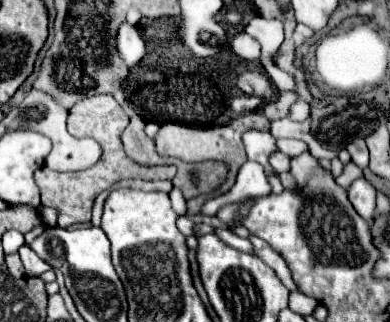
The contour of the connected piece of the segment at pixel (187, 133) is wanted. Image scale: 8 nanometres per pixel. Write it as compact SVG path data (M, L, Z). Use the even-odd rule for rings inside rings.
M249 112L249 114L241 114L239 118L231 120L231 124L225 124L225 126L215 126L215 128L207 128L207 130L199 130L199 128L189 128L189 126L183 126L183 124L163 124L155 136L155 148L157 148L157 154L159 156L173 156L173 158L179 158L183 162L205 162L205 160L221 160L227 164L227 178L225 178L225 184L221 184L219 188L215 188L211 194L201 194L197 198L191 198L187 202L187 214L199 214L199 208L201 204L207 200L207 196L219 196L219 194L225 194L231 190L231 186L235 184L235 178L237 178L237 172L241 168L241 164L247 160L247 154L245 154L245 146L243 146L243 134L247 130L259 130L259 128L269 128L269 120L259 114L259 112Z

